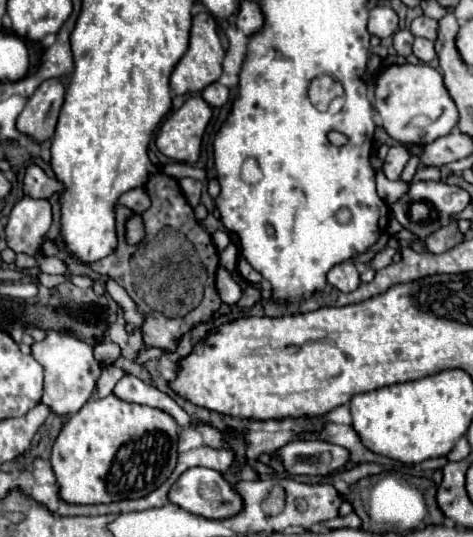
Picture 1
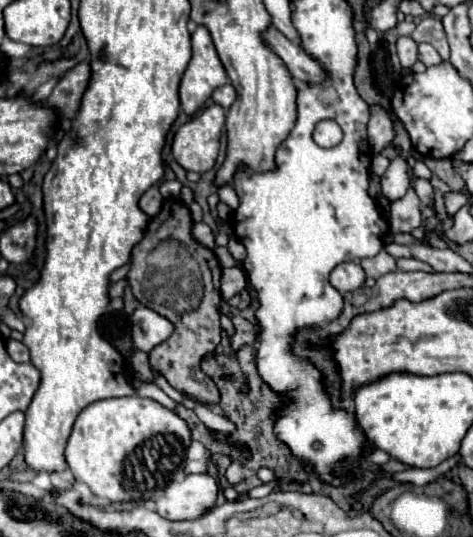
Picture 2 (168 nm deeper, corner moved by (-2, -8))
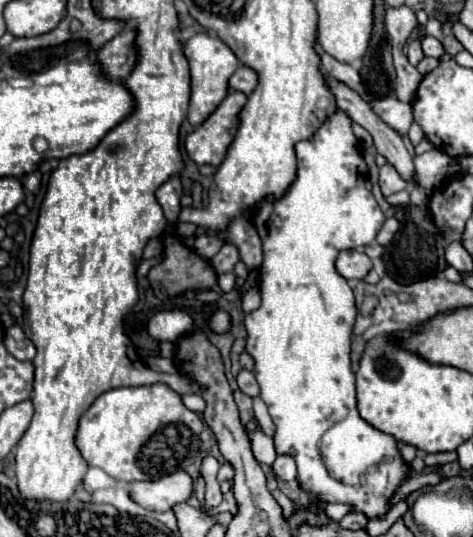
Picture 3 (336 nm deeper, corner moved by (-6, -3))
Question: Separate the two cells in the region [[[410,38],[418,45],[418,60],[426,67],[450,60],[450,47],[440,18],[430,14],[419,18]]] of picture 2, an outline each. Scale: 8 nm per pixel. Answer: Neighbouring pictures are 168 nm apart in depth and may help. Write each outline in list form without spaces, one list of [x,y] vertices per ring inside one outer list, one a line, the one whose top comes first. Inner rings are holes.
[[[430,14],[419,18],[415,22],[410,38],[413,38],[417,45],[431,44],[439,52],[442,60],[450,60],[450,47],[440,18]]]
[[[426,43],[418,45],[418,60],[425,64],[426,67],[437,66],[444,62],[439,52],[431,44]]]

